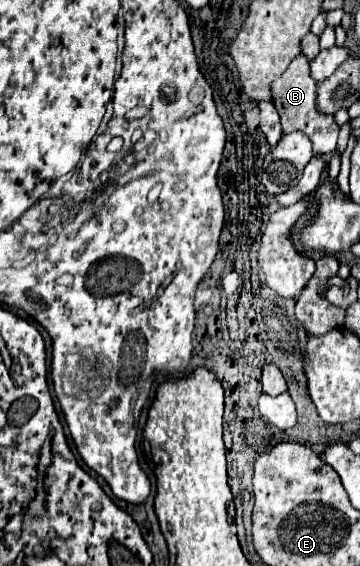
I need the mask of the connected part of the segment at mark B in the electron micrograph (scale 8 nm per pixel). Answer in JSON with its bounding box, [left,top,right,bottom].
[272,55,340,155]

